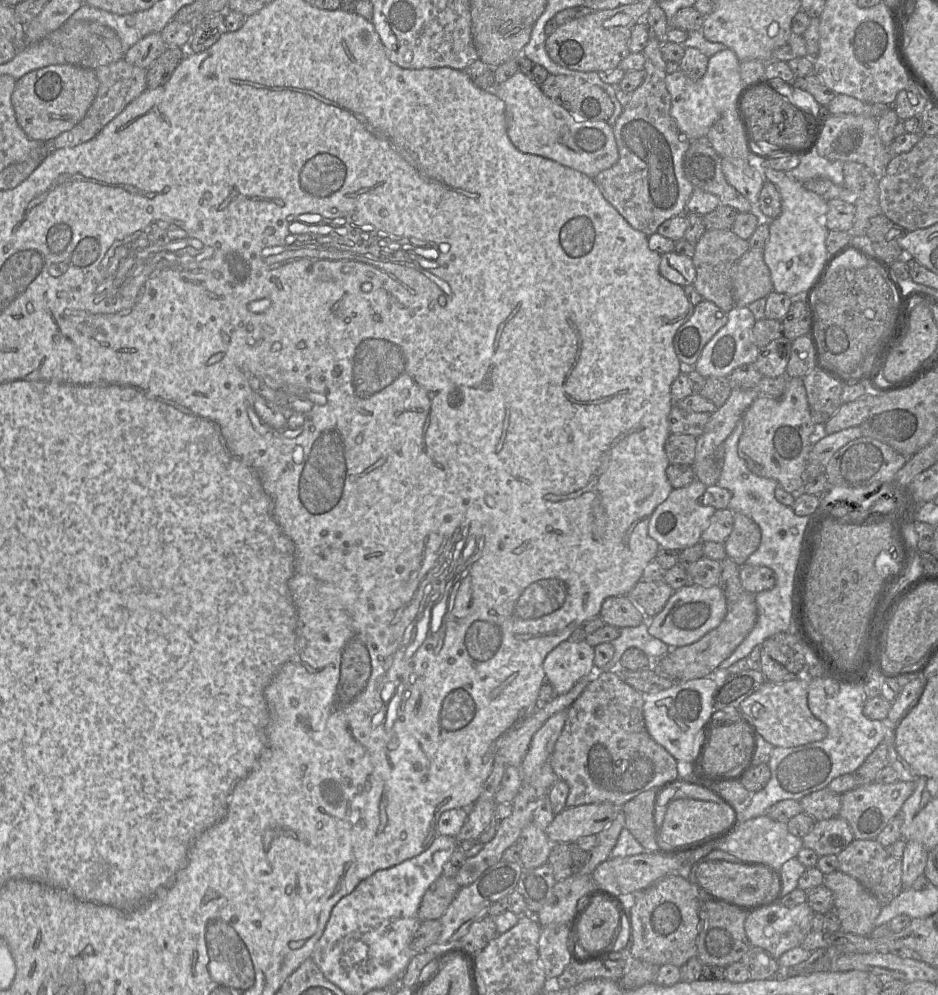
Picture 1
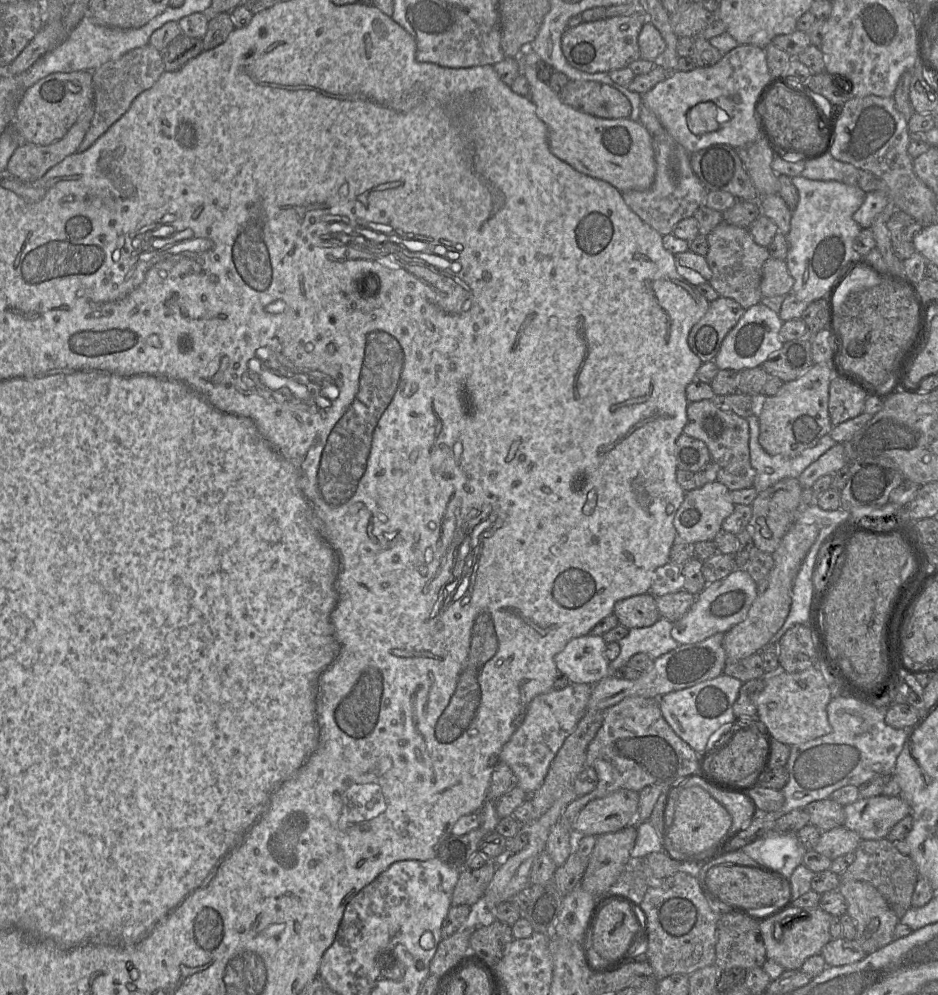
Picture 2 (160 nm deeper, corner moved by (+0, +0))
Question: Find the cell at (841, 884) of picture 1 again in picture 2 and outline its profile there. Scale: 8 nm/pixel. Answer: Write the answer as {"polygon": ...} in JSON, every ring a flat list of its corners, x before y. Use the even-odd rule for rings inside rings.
{"polygon":[[851,880,840,882,837,890,846,900,846,914,855,922,856,940,867,954,879,950,895,939,894,931,899,918,877,889,869,883]]}

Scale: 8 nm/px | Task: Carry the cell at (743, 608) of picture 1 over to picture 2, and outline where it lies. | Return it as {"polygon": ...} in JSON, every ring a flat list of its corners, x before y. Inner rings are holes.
{"polygon":[[794,523,772,554,774,566,768,576,757,583,757,597,747,617,724,634,726,663,736,663,752,654,760,653,783,626,791,606,792,588,800,567,816,541,820,528,816,524]]}

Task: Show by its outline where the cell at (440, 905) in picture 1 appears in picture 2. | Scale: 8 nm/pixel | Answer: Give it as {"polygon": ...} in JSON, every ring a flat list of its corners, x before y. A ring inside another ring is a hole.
{"polygon":[[492,860,481,868,461,872,452,893,452,906,471,906,478,902,484,896,500,862]]}

